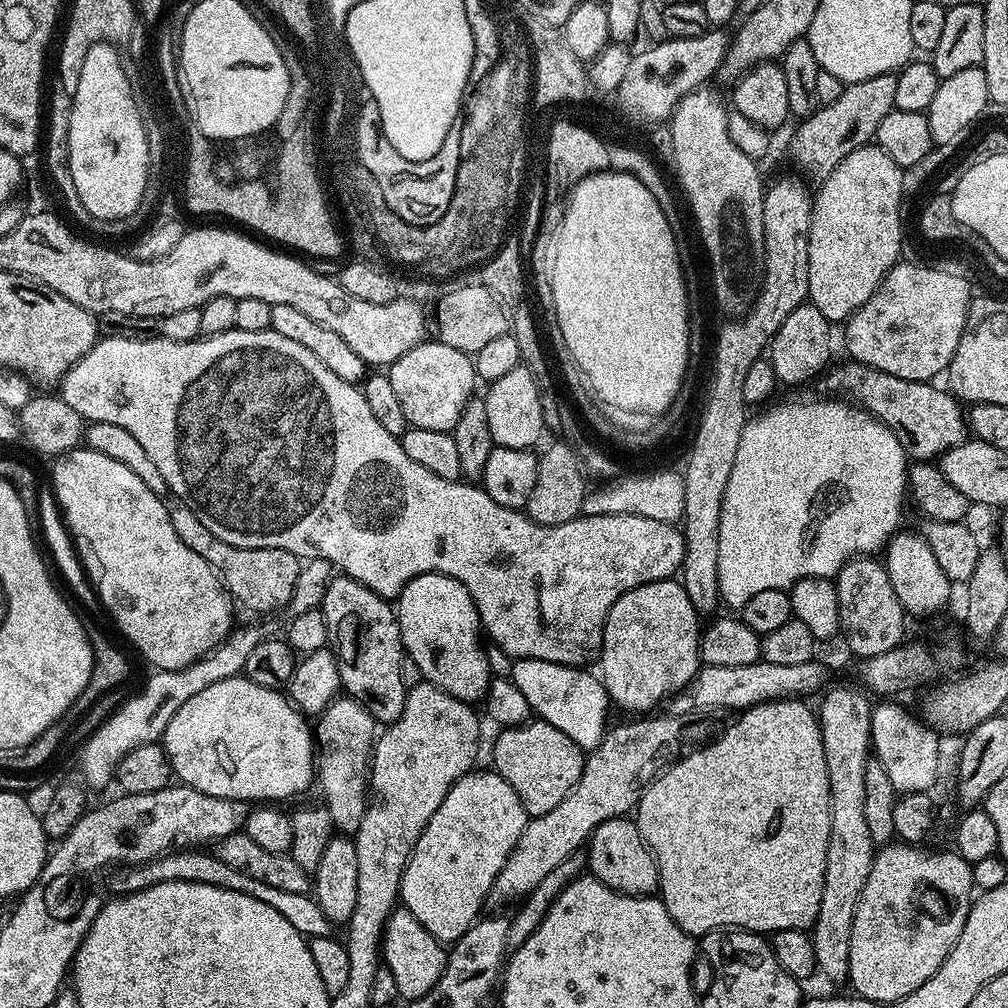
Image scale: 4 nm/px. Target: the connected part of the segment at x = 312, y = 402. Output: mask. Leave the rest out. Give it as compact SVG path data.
M233 328L231 332L204 336L194 340L165 340L163 338L157 338L157 340L131 340L128 336L108 336L104 340L103 337L97 339L95 346L64 375L63 380L59 381L58 394L66 402L66 406L74 406L74 410L78 410L78 414L83 416L85 421L110 422L113 426L122 426L126 430L130 430L130 434L134 434L134 438L138 438L138 443L142 445L142 450L146 450L146 455L152 459L154 466L158 466L158 471L161 472L162 478L166 482L168 492L171 495L176 495L180 499L177 501L183 507L194 510L194 514L198 514L202 526L206 526L206 530L210 530L210 534L214 534L214 538L218 538L222 542L230 542L230 546L286 550L290 554L299 556L301 561L304 562L309 560L329 560L333 569L339 570L350 579L356 579L358 583L368 587L374 594L385 598L399 597L403 588L422 574L430 574L431 572L446 574L458 582L462 582L462 586L466 586L474 606L480 611L480 622L487 639L489 636L506 655L510 656L509 658L517 660L542 659L546 662L573 666L587 665L587 660L595 661L600 655L600 643L604 641L604 620L610 614L610 606L614 606L614 602L618 602L618 598L622 598L622 594L626 594L638 586L649 584L650 582L658 582L659 580L673 579L679 573L680 565L684 563L683 531L675 523L667 520L655 520L654 518L635 516L634 514L602 514L601 516L585 516L581 514L576 519L570 522L562 522L561 524L536 524L523 511L507 508L506 506L498 506L498 502L494 502L494 498L490 498L490 494L486 494L483 487L477 486L475 483L447 480L446 478L438 478L438 474L430 474L430 470L426 470L426 466L418 466L418 462L410 462L410 457L407 456L406 450L402 450L398 437L390 434L390 430L386 430L386 426L382 426L382 422L378 422L378 418L374 418L374 410L370 410L370 402L366 402L363 391L357 385L350 382L342 382L342 378L338 378L338 374L334 374L334 370L326 370L326 365L320 361L318 354L310 354L310 350L306 350L306 346L301 346L298 342L293 342L291 338L285 338L283 334L278 334L271 330L266 332L247 332L246 330Z

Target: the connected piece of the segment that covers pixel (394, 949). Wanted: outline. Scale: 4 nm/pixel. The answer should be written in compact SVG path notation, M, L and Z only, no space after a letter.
M397 906L390 914L390 918L384 927L384 943L382 945L382 964L394 974L394 982L398 986L400 1000L407 1002L422 998L442 978L442 970L448 961L448 953L445 945L414 918L403 907Z

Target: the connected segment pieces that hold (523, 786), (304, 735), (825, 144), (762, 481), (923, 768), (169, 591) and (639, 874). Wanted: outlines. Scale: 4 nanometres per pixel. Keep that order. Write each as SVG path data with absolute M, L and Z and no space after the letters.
M539 718L519 728L506 728L497 733L492 744L491 767L514 786L514 794L518 794L529 817L550 814L578 782L584 769L585 753L556 726Z
M243 674L214 682L214 686L206 686L206 690L198 690L198 694L170 718L162 743L175 779L183 787L214 798L282 802L278 800L288 800L314 784L314 732L304 713L283 691L258 686L258 682Z
M891 72L866 78L862 82L845 84L842 95L834 102L822 104L810 116L803 117L792 136L792 156L800 168L805 168L816 182L822 182L836 169L838 162L854 150L871 145L882 118L896 107L894 90L896 76Z
M840 398L828 399L832 400L796 400L793 404L780 404L762 413L757 420L749 419L744 425L742 442L738 442L738 458L734 458L734 470L730 470L730 482L726 482L726 494L722 498L718 522L718 590L721 601L725 605L729 604L732 610L744 608L746 602L750 602L750 598L762 590L788 590L808 576L817 576L823 580L834 578L846 561L855 560L858 556L875 557L883 553L890 537L896 535L901 527L900 511L904 508L904 500L906 504L910 463L902 442L894 438L894 434L881 420L875 420L863 408Z
M888 698L877 703L872 710L872 748L874 760L880 763L882 771L888 775L888 784L896 794L906 792L928 792L936 784L940 776L940 740L941 737L924 723L919 715L911 716L900 704L895 704L895 699Z
M87 446L73 448L71 452L65 452L53 464L56 465L52 468L50 487L55 493L63 521L71 533L76 551L79 553L80 562L95 587L99 602L106 609L106 612L108 610L109 614L116 619L121 634L153 664L151 667L156 670L180 670L196 663L207 652L212 652L222 641L226 640L234 627L234 621L232 621L234 601L228 595L228 589L220 583L216 569L211 568L206 562L202 562L202 558L198 558L198 554L194 554L194 550L190 550L190 546L185 546L182 538L178 538L178 533L174 531L174 522L169 505L164 505L165 501L156 496L154 490L150 490L150 486L146 486L146 482L142 482L142 478L138 478L138 474L126 470L126 466L122 462L114 462L114 458L106 458L106 454L98 454Z
M619 816L595 828L586 845L586 864L591 875L622 894L650 896L657 891L660 883L656 858L651 848L644 843L642 834L636 829L636 821L632 818Z

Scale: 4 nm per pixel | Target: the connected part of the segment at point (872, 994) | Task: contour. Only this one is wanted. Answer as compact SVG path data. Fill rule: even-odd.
M903 842L881 847L872 860L870 878L862 886L860 901L854 914L854 926L850 930L850 958L847 983L861 1000L873 1000L878 1006L898 1002L906 994L914 994L922 982L926 982L942 966L950 954L962 926L966 926L968 911L972 909L974 885L972 866L955 850L948 852L923 852L920 846Z

